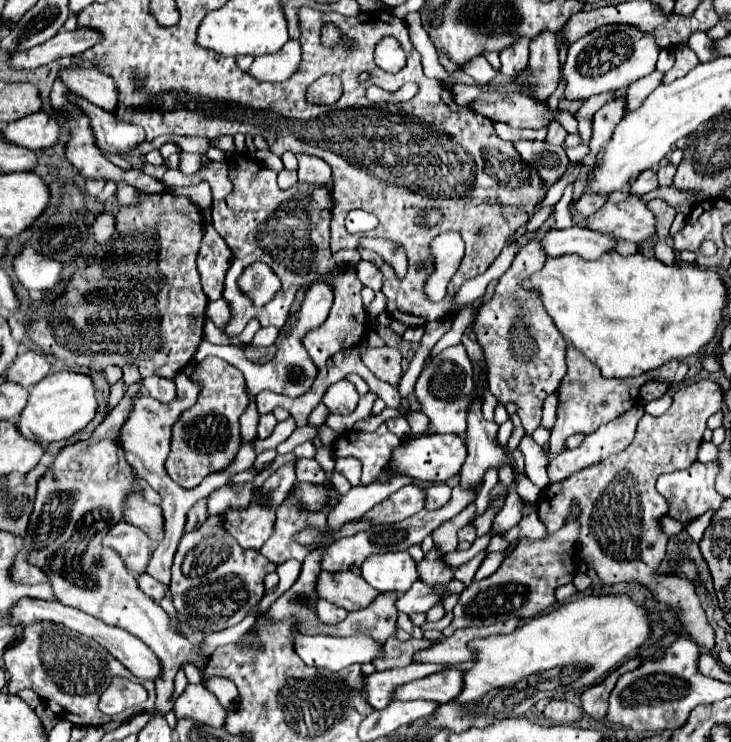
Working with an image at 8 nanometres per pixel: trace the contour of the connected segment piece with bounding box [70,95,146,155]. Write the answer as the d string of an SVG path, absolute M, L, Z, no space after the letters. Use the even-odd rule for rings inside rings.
M70 95L70 101L80 105L84 109L84 113L90 117L92 131L96 133L96 143L102 151L108 151L108 153L114 151L114 153L126 155L126 153L132 153L140 143L146 141L144 129L118 119L116 113L108 113L108 111L84 101L78 95L76 95L76 99L74 99L74 95Z

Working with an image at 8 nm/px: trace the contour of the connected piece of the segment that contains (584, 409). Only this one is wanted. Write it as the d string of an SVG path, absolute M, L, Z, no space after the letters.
M572 345L566 347L566 365L568 371L558 387L558 411L556 411L556 425L550 435L550 447L560 447L564 439L568 439L574 433L594 433L602 423L612 421L620 417L626 409L632 409L638 397L640 387L646 381L660 381L668 385L682 383L688 373L688 365L682 361L670 361L668 365L662 365L660 369L654 369L652 373L642 373L638 377L628 377L628 379L604 379L600 375L600 369L592 365L588 359L582 357L578 349Z

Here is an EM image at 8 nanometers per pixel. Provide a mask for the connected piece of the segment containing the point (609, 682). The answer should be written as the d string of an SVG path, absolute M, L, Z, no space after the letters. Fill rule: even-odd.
M630 659L630 661L626 661L622 667L618 667L614 673L610 673L602 683L598 683L598 685L586 689L586 691L580 695L582 709L584 709L590 717L594 717L594 719L598 719L598 721L604 721L606 715L608 715L608 697L610 697L614 685L616 685L616 681L620 679L620 675L624 675L624 673L628 673L628 671L632 671L632 669L636 669L640 663L642 663L640 659Z

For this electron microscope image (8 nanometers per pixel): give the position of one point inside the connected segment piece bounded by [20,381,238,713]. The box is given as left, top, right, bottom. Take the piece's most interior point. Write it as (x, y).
(81, 498)

